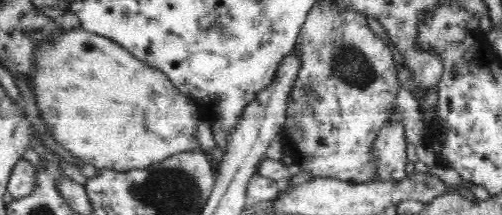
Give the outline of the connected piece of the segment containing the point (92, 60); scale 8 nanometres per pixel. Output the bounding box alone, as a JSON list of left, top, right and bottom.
[30,27,203,172]

